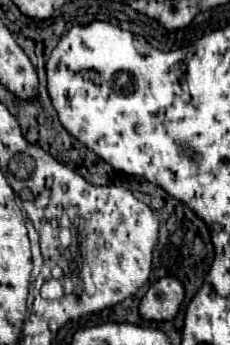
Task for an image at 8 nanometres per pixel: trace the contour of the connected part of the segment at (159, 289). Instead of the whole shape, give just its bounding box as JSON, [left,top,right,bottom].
[140,276,184,322]

